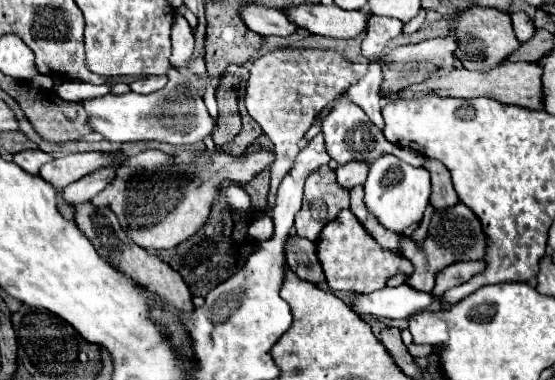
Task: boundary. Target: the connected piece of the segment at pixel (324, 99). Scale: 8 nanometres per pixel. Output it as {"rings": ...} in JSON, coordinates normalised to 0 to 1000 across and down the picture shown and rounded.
{"rings":[[[497,126],[465,147],[450,174],[443,226],[443,289],[468,326],[476,353],[490,368],[497,421],[486,437],[486,511],[483,537],[494,537],[497,495],[530,432],[541,395],[541,368],[562,332],[566,311],[605,263],[623,232],[641,216],[634,163],[609,132],[584,126]]]}

